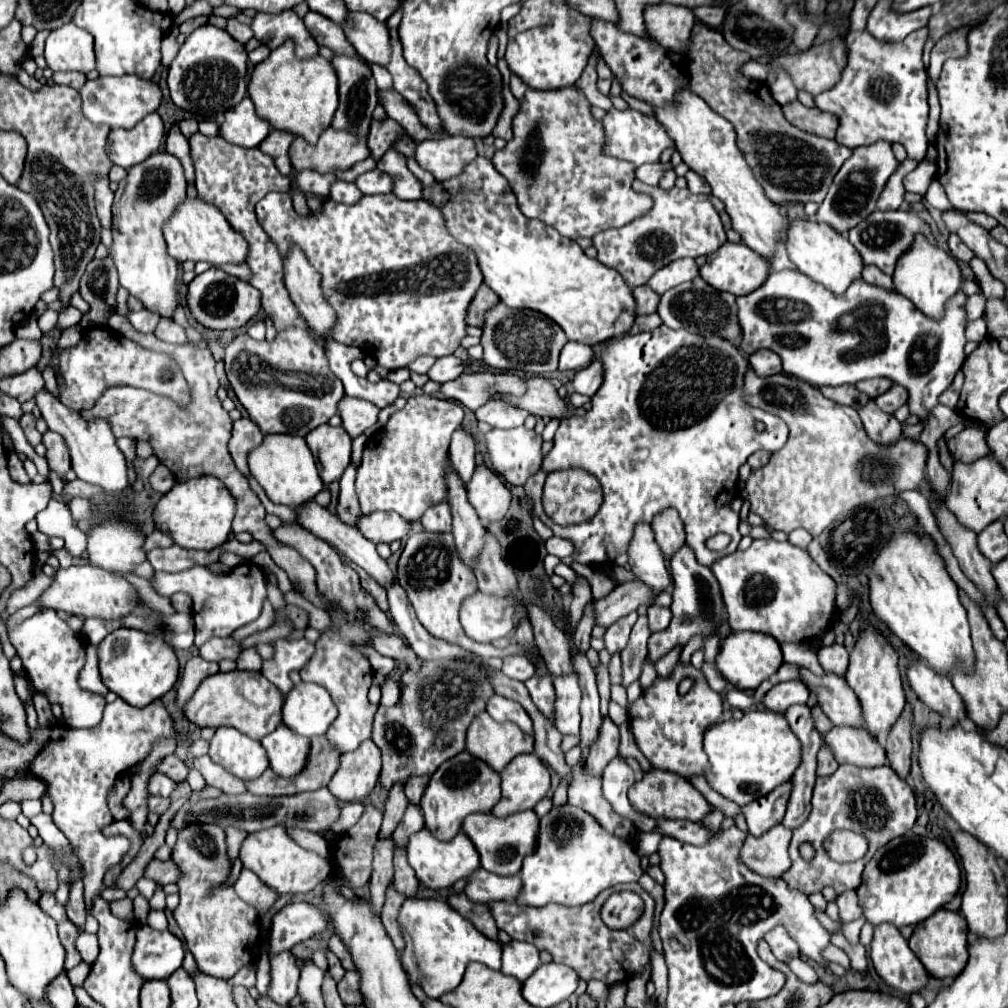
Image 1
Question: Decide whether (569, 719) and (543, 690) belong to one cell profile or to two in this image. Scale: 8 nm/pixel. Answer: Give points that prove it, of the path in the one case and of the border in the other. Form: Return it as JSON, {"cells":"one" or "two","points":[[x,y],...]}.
{"cells":"two","points":[[553,724],[555,723],[554,703],[556,700],[556,692],[553,686],[554,677]]}

